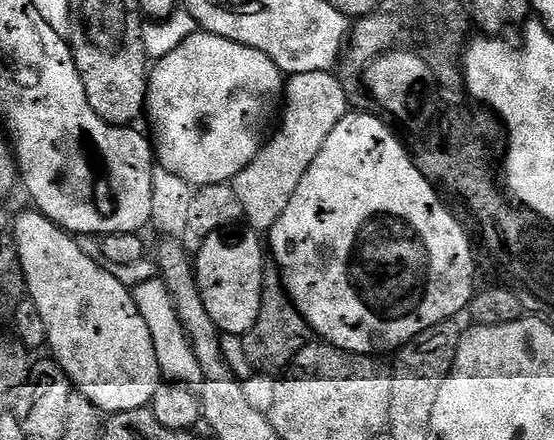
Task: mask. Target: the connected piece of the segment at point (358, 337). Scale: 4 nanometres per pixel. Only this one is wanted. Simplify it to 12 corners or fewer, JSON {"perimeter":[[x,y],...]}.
{"perimeter":[[351,111],[268,229],[323,341],[393,353],[461,317],[474,248]]}

